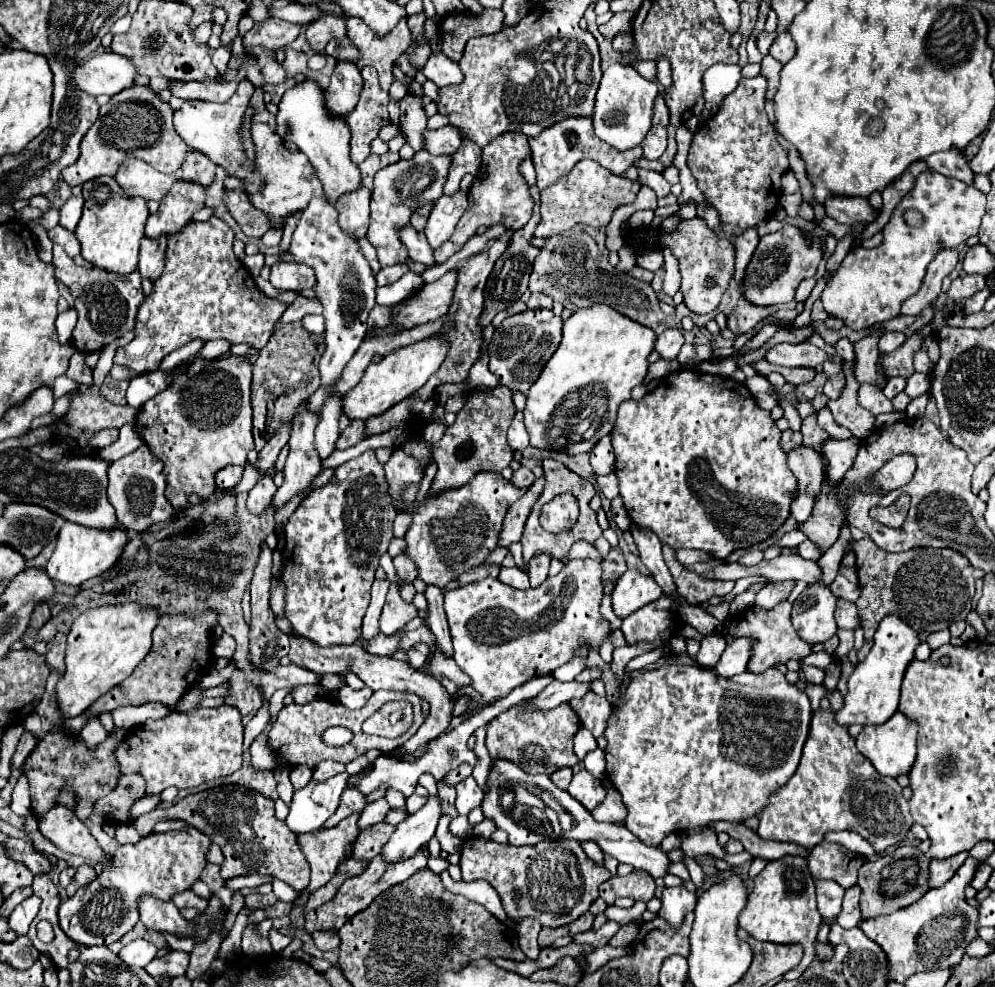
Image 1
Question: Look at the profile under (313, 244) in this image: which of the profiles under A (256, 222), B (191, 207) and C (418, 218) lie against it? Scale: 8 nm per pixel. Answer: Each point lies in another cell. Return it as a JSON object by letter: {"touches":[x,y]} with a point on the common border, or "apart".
{"A":"apart","B":"apart","C":"apart"}

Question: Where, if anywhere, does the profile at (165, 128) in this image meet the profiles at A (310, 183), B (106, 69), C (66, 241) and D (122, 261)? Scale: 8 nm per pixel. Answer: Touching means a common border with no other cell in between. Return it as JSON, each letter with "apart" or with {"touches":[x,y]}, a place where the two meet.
{"A":{"touches":[178,133]},"B":{"touches":[120,90]},"C":"apart","D":{"touches":[97,177]}}

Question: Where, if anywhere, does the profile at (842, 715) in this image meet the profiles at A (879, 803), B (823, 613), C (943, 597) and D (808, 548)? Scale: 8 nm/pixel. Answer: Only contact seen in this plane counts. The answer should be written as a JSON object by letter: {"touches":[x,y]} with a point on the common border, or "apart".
{"A":{"touches":[838,724]},"B":"apart","C":{"touches":[878,626]},"D":"apart"}

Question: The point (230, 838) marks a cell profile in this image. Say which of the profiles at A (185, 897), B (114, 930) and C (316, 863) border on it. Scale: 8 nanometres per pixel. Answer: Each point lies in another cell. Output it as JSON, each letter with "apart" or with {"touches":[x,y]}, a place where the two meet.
{"A":"apart","B":{"touches":[200,832]},"C":{"touches":[306,859]}}

